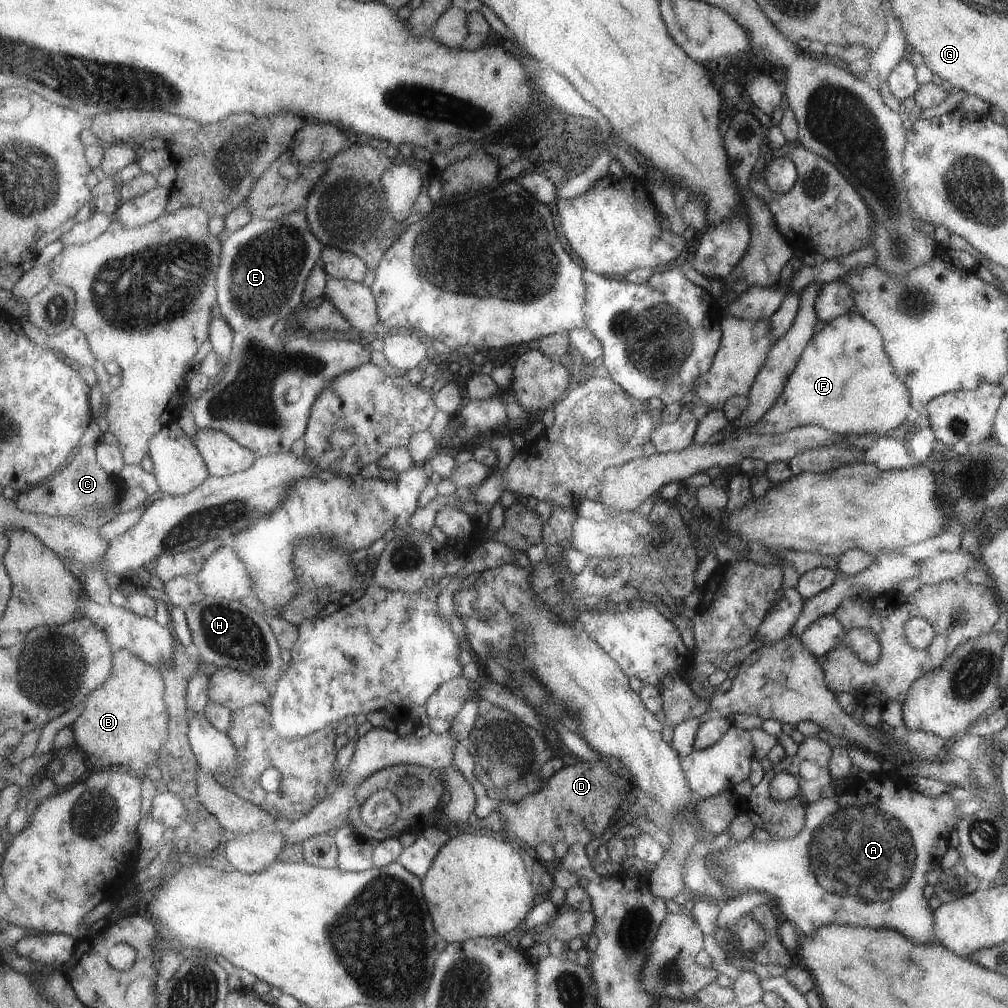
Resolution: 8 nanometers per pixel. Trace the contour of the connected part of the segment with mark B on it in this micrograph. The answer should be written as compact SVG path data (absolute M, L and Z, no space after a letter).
M117 649L112 654L112 674L82 704L82 713L73 724L77 748L89 760L93 769L129 768L141 777L149 766L159 768L160 753L170 735L170 714L166 707L166 684L159 668L147 664L127 649Z

